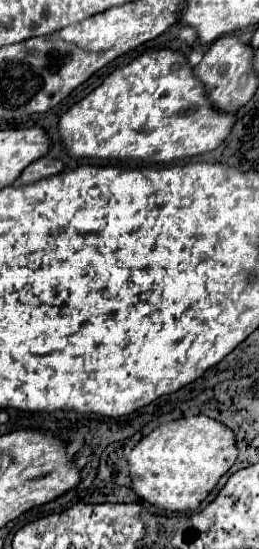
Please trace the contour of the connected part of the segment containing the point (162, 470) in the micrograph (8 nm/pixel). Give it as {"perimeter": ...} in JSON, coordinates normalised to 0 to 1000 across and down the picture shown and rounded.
{"perimeter":[[[795,756],[625,770],[548,796],[494,829],[510,891],[556,913],[633,931],[757,927],[842,872],[903,847],[911,829],[903,789]]]}

